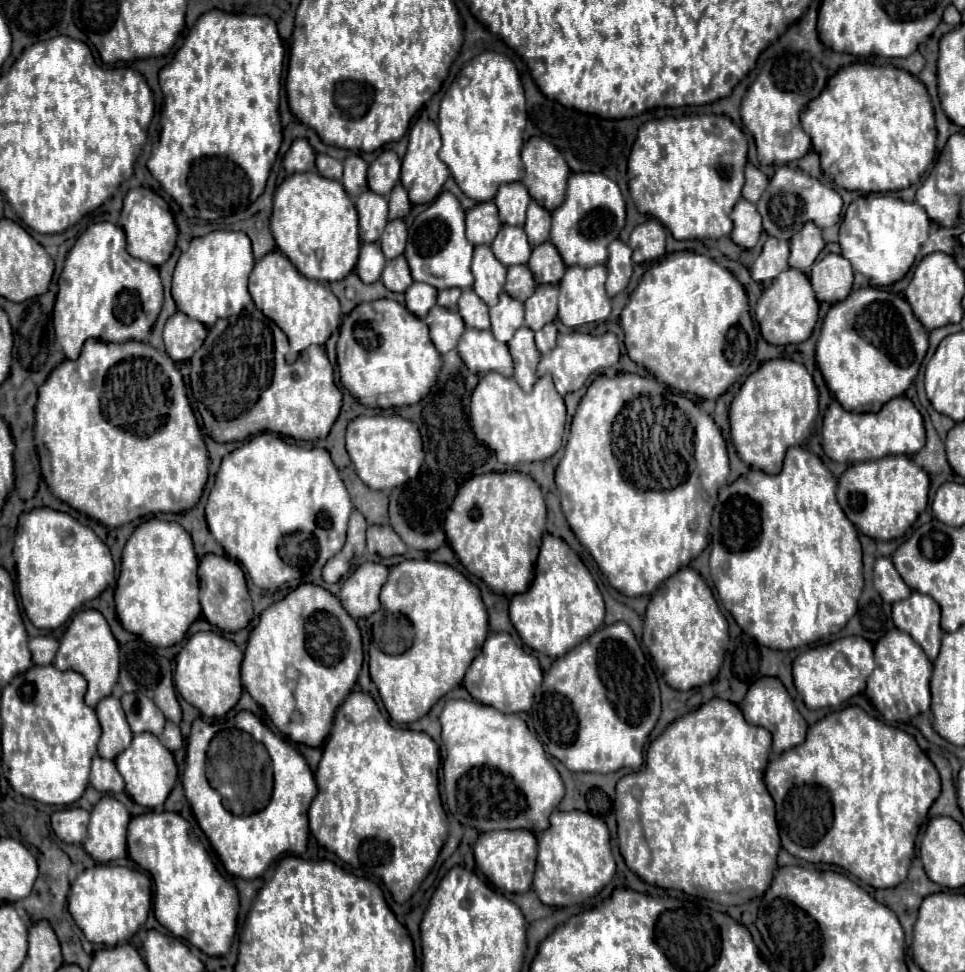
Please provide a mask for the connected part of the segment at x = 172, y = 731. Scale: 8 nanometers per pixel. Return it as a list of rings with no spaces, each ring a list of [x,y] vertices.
[[[166,722],[166,728],[164,728],[164,732],[162,732],[160,740],[162,740],[162,744],[164,744],[166,748],[170,748],[172,752],[174,752],[174,750],[178,750],[178,748],[184,744],[178,724],[170,724],[170,722]]]

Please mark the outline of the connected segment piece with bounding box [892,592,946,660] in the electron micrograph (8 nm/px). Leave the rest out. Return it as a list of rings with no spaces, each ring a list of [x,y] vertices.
[[[912,592],[910,598],[892,604],[892,618],[894,618],[894,624],[898,630],[908,632],[914,638],[914,642],[918,642],[922,646],[926,656],[930,660],[936,660],[938,650],[941,647],[942,636],[946,632],[941,628],[941,609],[934,598],[930,598],[928,594],[922,594],[922,592]]]

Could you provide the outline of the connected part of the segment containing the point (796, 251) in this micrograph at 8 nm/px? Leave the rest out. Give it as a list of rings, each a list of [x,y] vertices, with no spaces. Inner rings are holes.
[[[804,224],[804,228],[790,240],[790,266],[808,268],[824,248],[822,230],[816,224]]]

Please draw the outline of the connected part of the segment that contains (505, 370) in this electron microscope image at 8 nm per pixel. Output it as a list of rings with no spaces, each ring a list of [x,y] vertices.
[[[468,328],[464,334],[462,334],[462,340],[458,342],[458,354],[460,358],[464,360],[464,364],[472,370],[472,372],[478,372],[478,374],[486,374],[486,372],[500,372],[502,376],[512,376],[512,370],[514,370],[514,362],[512,362],[512,356],[510,356],[510,350],[506,344],[494,340],[492,332],[486,330],[476,330],[476,328]]]

